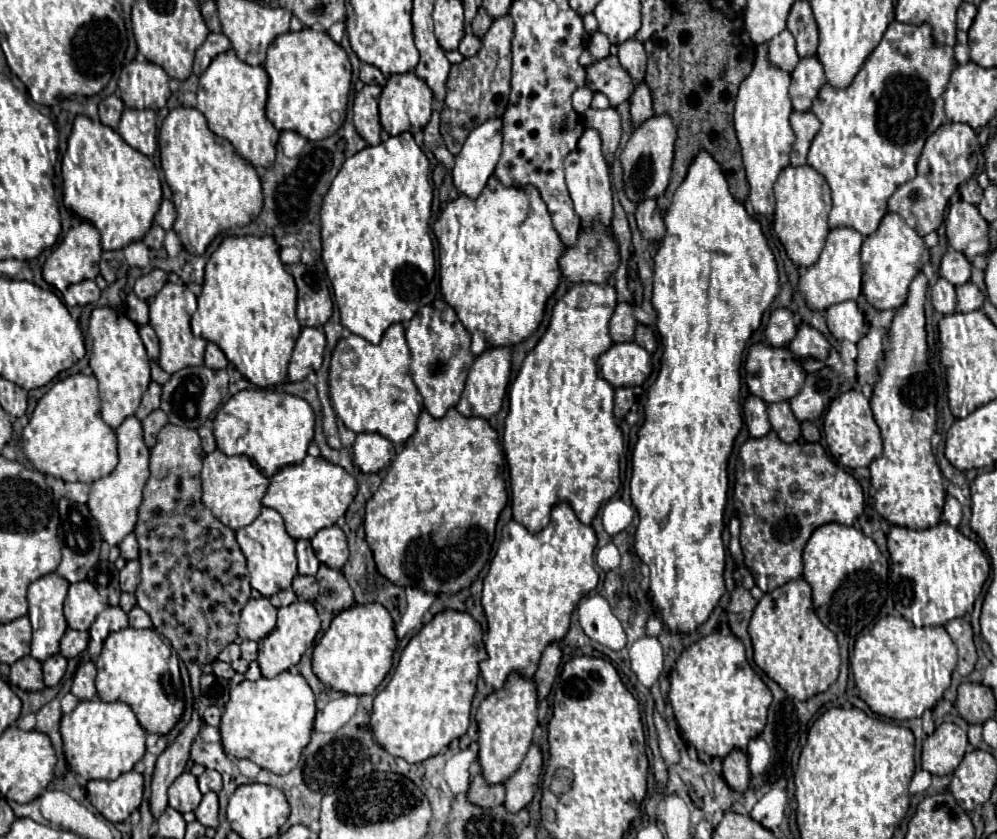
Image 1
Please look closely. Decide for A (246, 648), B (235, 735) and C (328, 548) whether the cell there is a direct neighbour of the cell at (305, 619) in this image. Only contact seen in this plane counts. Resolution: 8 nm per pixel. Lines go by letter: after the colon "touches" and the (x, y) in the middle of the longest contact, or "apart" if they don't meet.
A: touches (257, 650)
B: touches (277, 674)
C: apart

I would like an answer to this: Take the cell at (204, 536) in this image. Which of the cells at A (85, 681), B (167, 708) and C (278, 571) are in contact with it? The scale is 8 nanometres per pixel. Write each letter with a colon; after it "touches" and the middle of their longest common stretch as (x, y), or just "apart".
A: apart
B: touches (165, 640)
C: touches (245, 558)

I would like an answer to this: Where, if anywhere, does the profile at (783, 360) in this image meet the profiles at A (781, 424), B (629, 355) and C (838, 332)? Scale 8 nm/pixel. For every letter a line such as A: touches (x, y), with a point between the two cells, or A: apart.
A: touches (777, 402)
B: apart
C: apart

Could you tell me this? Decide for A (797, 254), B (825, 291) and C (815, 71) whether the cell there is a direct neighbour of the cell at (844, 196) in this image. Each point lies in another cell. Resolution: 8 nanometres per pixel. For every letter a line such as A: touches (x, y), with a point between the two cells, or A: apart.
A: touches (829, 189)
B: touches (850, 227)
C: touches (816, 95)

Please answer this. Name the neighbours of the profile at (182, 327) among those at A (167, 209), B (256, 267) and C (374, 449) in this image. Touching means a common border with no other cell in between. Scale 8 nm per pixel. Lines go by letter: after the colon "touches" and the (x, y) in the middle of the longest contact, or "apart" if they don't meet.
A: apart
B: touches (190, 322)
C: apart

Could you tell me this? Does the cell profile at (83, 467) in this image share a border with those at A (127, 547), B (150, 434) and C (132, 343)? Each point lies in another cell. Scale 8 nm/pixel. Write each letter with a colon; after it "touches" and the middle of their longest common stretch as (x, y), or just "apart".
A: apart
B: apart
C: touches (100, 402)

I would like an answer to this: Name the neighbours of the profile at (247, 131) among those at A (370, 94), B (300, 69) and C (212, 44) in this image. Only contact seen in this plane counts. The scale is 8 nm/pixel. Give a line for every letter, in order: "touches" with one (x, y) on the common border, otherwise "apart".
A: apart
B: touches (266, 101)
C: touches (213, 59)

